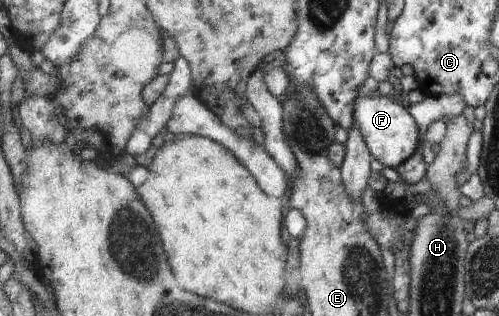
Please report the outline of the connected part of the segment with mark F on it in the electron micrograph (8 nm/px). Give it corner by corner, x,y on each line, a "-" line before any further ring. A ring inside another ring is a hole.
377,91
370,96
359,94
354,101
355,124
362,131
362,136
365,138
373,159
383,163
385,167
396,169
398,165
410,158
420,146
420,131
411,111
400,102
382,96

